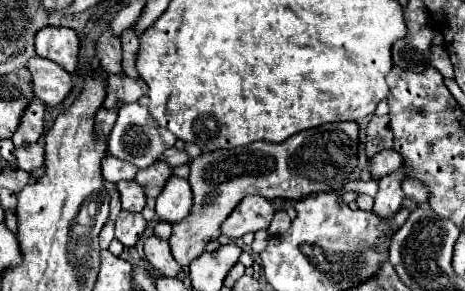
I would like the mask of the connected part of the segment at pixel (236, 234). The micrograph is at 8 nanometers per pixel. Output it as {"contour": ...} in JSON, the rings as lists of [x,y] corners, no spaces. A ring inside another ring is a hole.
{"contour":[[[245,196],[231,216],[221,224],[221,232],[227,238],[241,238],[247,232],[265,230],[275,214],[271,200],[261,196]]]}

